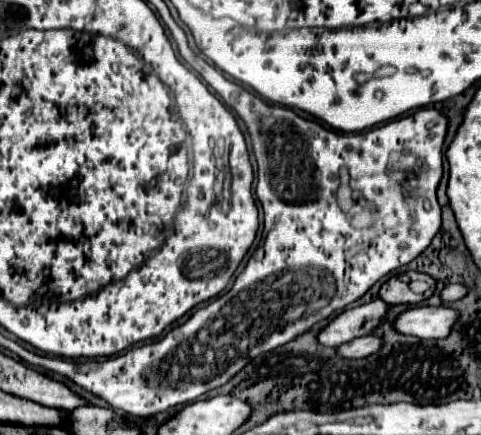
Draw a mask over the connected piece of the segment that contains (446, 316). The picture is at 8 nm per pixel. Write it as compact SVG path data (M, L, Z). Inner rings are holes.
M412 307L402 311L394 329L404 335L416 335L420 339L440 339L446 337L456 321L456 311L450 307Z

